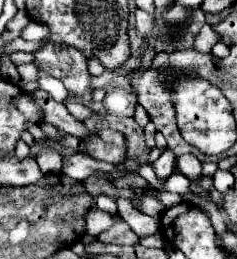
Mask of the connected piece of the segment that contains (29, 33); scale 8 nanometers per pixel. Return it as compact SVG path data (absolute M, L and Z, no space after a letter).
M29 22L23 30L21 30L20 37L23 40L31 42L41 42L48 34L49 29L44 24L38 22Z

